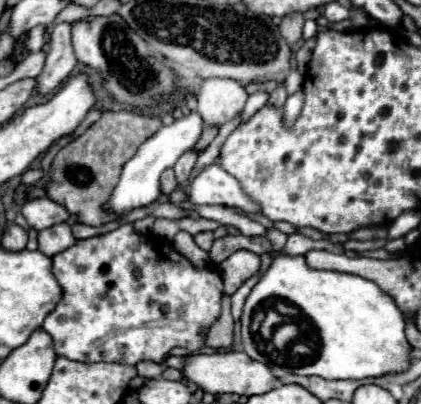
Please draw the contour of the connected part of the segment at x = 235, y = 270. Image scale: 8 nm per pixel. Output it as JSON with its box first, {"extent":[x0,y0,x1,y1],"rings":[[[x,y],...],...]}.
{"extent":[220,250,260,296],"rings":[[[238,250],[228,260],[220,264],[220,272],[224,278],[224,292],[232,296],[248,278],[252,278],[260,270],[260,256],[250,250]]]}

